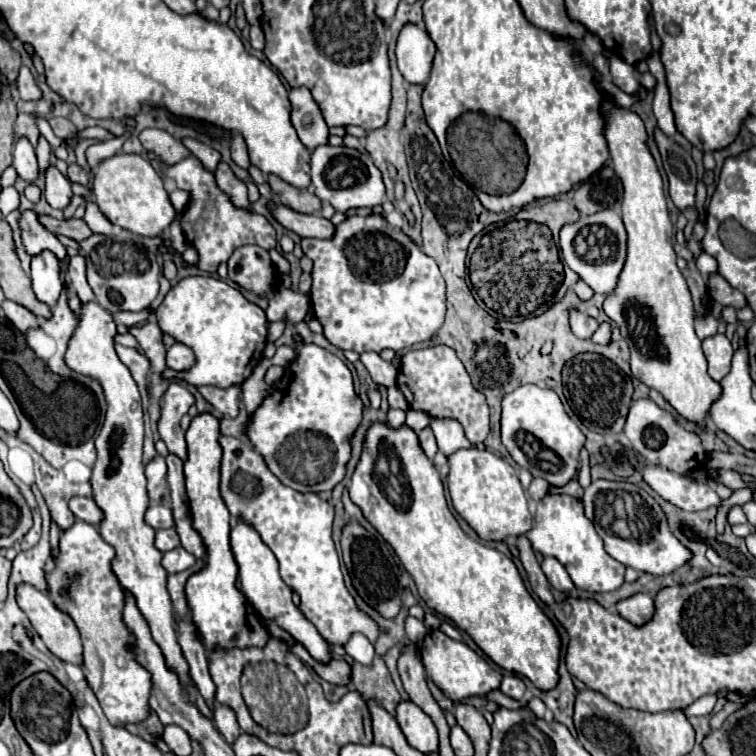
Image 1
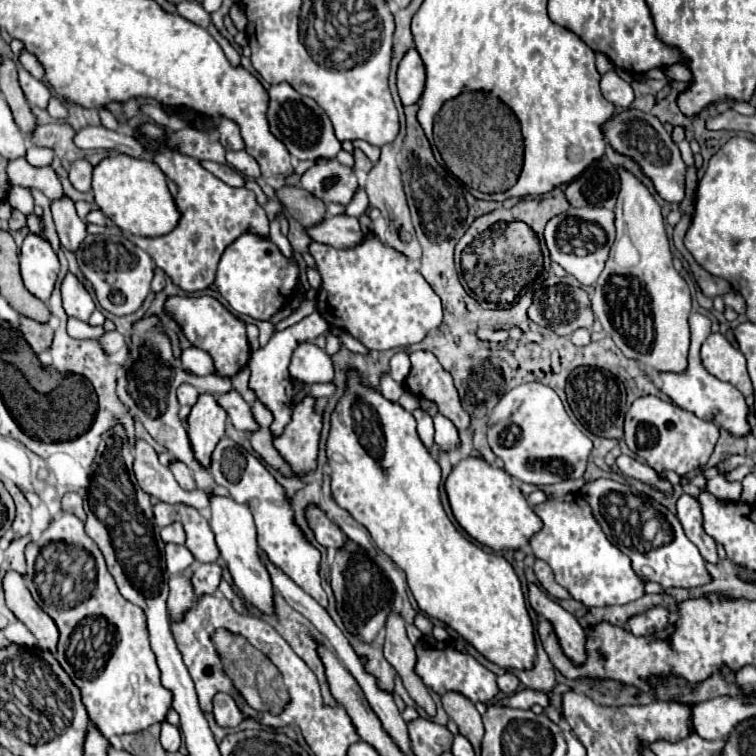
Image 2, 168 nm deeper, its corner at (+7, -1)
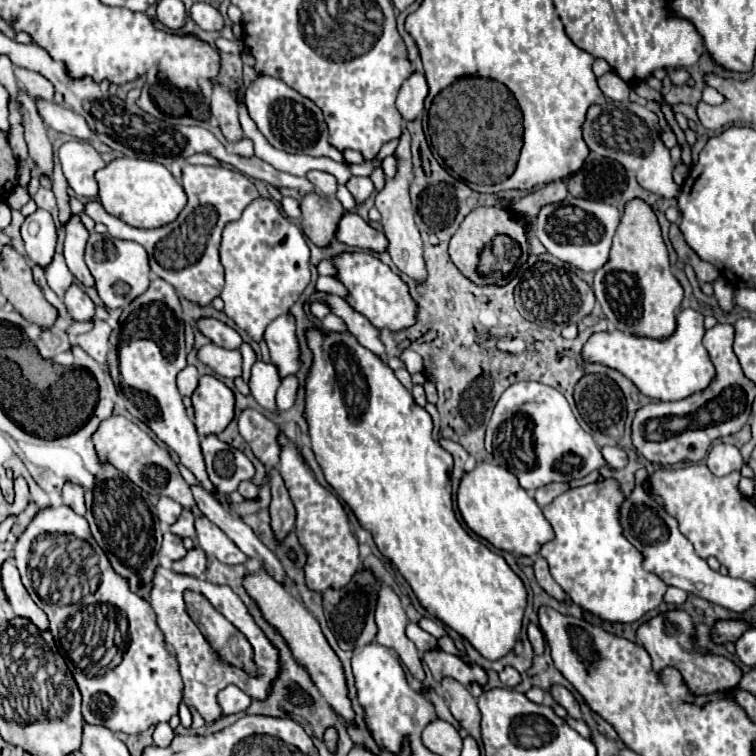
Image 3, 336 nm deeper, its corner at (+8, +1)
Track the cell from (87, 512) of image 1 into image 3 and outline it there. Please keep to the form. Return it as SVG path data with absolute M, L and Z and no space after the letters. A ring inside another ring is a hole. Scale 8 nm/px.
M66 483L62 489L62 499L64 505L68 505L72 511L76 511L78 515L84 515L86 507L84 507L84 491L80 485L74 483Z

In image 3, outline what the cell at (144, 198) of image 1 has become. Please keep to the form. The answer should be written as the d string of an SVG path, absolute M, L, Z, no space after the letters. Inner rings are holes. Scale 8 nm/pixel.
M120 157L96 173L100 185L100 203L124 223L140 229L154 229L172 223L186 205L186 193L174 175L160 163L148 159Z

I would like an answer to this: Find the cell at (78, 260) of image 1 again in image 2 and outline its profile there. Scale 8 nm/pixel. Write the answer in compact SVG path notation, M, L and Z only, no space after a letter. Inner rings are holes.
M69 271L61 283L61 295L63 295L63 309L69 317L87 321L89 315L95 309L93 297L85 289L85 285Z

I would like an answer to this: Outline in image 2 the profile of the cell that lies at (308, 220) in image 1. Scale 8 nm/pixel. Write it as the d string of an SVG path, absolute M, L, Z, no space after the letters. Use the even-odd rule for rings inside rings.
M347 215L325 217L323 221L307 227L305 233L317 243L331 245L337 249L353 247L365 237L365 231L361 229L359 221L355 217L347 217Z

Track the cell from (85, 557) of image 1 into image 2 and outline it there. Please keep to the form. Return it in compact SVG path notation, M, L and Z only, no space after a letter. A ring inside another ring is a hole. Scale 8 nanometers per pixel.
M61 513L43 531L41 539L33 541L25 549L25 558L27 573L24 577L30 583L29 590L35 601L41 605L41 609L57 623L61 633L57 659L61 661L63 669L69 673L75 687L81 691L81 701L87 707L87 713L91 721L99 727L99 731L105 737L113 737L113 735L143 731L153 723L163 723L165 713L171 707L171 693L159 681L159 669L153 651L149 647L149 635L145 629L145 615L141 613L141 609L129 605L129 601L121 597L97 543L85 533L83 523L71 513Z

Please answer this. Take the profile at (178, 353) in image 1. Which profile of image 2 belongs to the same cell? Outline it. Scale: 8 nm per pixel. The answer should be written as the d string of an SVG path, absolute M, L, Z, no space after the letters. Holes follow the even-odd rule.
M189 347L181 351L181 363L183 369L193 375L211 375L213 373L213 361L209 361L209 353L197 347Z

